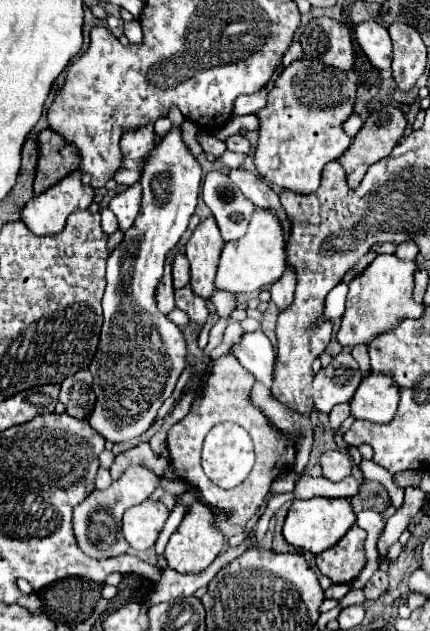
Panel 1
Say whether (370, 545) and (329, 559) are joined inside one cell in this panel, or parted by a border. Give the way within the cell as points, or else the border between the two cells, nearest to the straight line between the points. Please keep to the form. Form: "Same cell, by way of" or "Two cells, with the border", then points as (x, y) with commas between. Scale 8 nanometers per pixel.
Two cells, with the border (348, 583), (358, 578), (367, 562), (364, 548), (367, 532), (360, 528), (360, 526), (355, 525)

